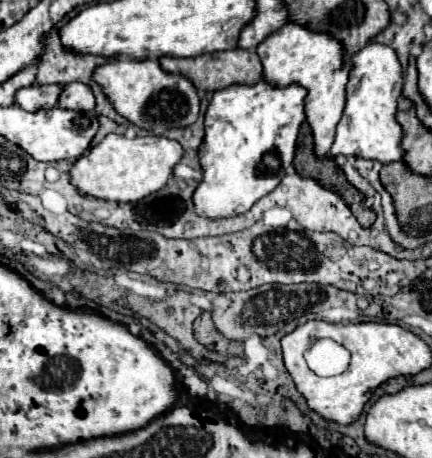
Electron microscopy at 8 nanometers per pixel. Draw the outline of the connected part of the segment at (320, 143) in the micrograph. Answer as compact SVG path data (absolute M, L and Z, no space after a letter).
M288 22L258 46L258 56L264 66L262 78L266 82L278 86L302 84L308 90L306 120L314 134L314 152L318 156L328 154L346 106L346 84L352 70L352 64L346 62L348 54L344 52L344 44L326 32L314 32L304 24Z

